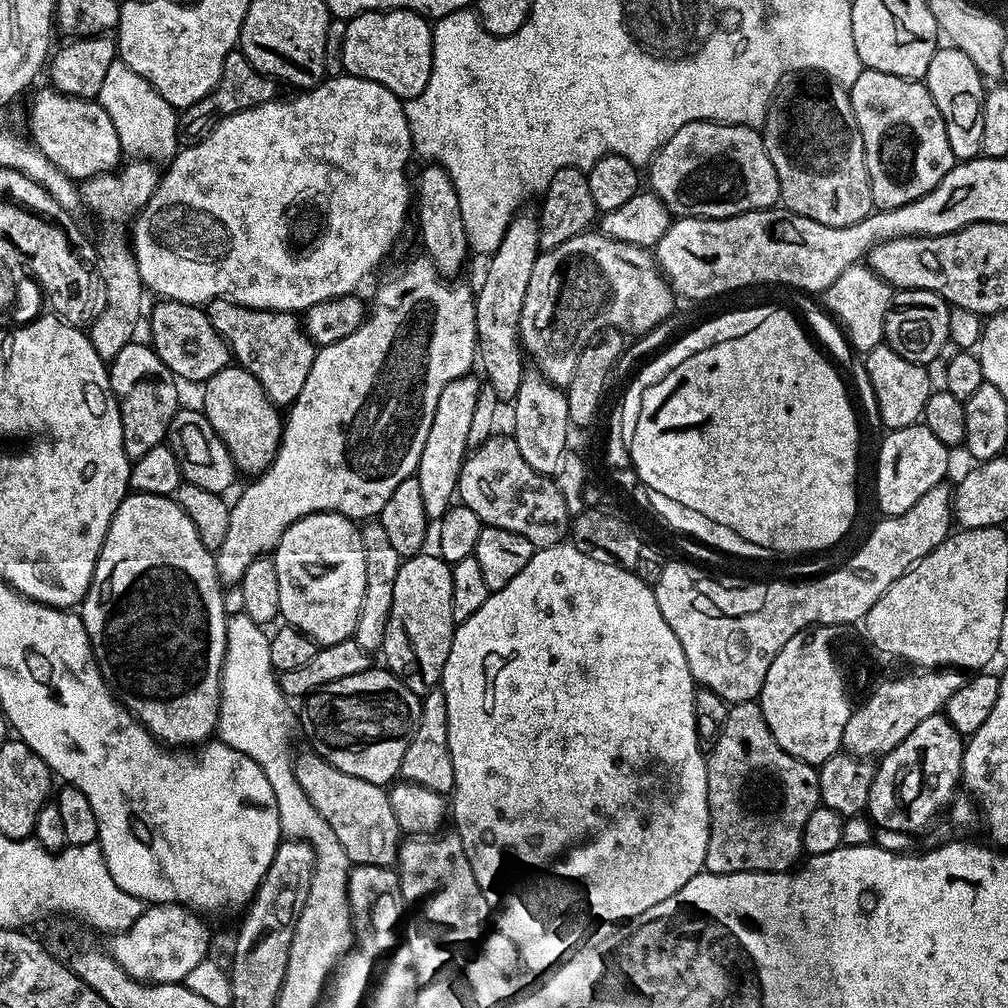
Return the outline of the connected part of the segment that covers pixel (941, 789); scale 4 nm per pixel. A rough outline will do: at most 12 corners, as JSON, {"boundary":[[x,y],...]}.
{"boundary":[[943,714],[879,761],[873,825],[920,832],[962,784],[965,743]]}

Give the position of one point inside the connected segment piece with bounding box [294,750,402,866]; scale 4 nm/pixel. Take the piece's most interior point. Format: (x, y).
(359, 812)

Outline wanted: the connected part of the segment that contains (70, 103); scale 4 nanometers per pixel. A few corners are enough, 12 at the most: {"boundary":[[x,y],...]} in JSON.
{"boundary":[[45,86],[31,142],[85,180],[121,163],[118,132],[96,100]]}

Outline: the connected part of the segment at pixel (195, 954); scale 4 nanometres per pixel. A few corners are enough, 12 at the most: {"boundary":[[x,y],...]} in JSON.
{"boundary":[[184,905],[145,907],[107,951],[135,980],[178,984],[208,955]]}

